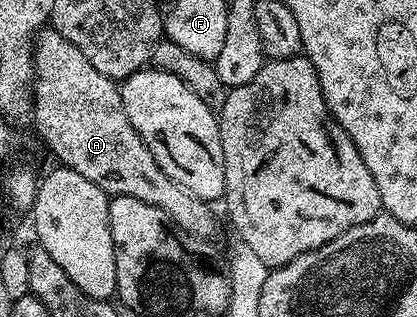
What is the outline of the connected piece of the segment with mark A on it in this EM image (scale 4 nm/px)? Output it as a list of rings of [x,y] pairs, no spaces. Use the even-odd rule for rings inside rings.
[[[42,30],[35,37],[33,49],[33,81],[31,83],[33,111],[32,127],[37,127],[41,140],[58,156],[60,163],[66,168],[75,170],[75,174],[83,174],[87,182],[95,182],[110,197],[126,196],[139,198],[139,202],[147,202],[151,206],[159,206],[171,218],[175,227],[181,229],[186,237],[198,236],[201,240],[209,240],[217,232],[217,216],[212,212],[210,201],[200,200],[195,194],[183,190],[163,170],[151,152],[139,138],[135,126],[131,126],[131,118],[123,110],[121,90],[118,81],[107,78],[107,74],[99,74],[83,53],[76,46],[71,46],[63,34],[52,30]]]

